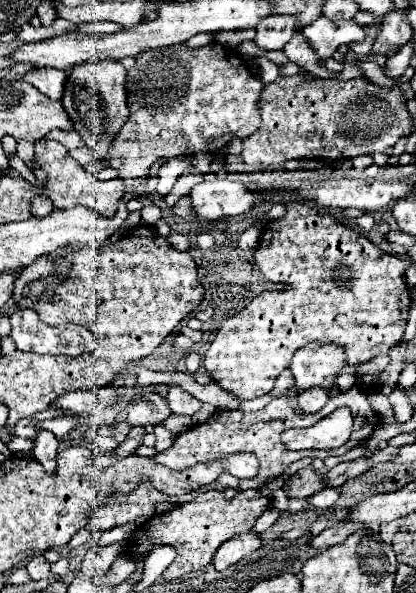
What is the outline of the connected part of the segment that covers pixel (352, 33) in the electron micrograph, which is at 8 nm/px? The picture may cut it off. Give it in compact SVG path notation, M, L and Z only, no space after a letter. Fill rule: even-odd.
M320 16L312 24L302 28L304 38L318 50L320 58L330 58L340 44L362 42L366 38L368 26L358 24L356 20L328 20Z

